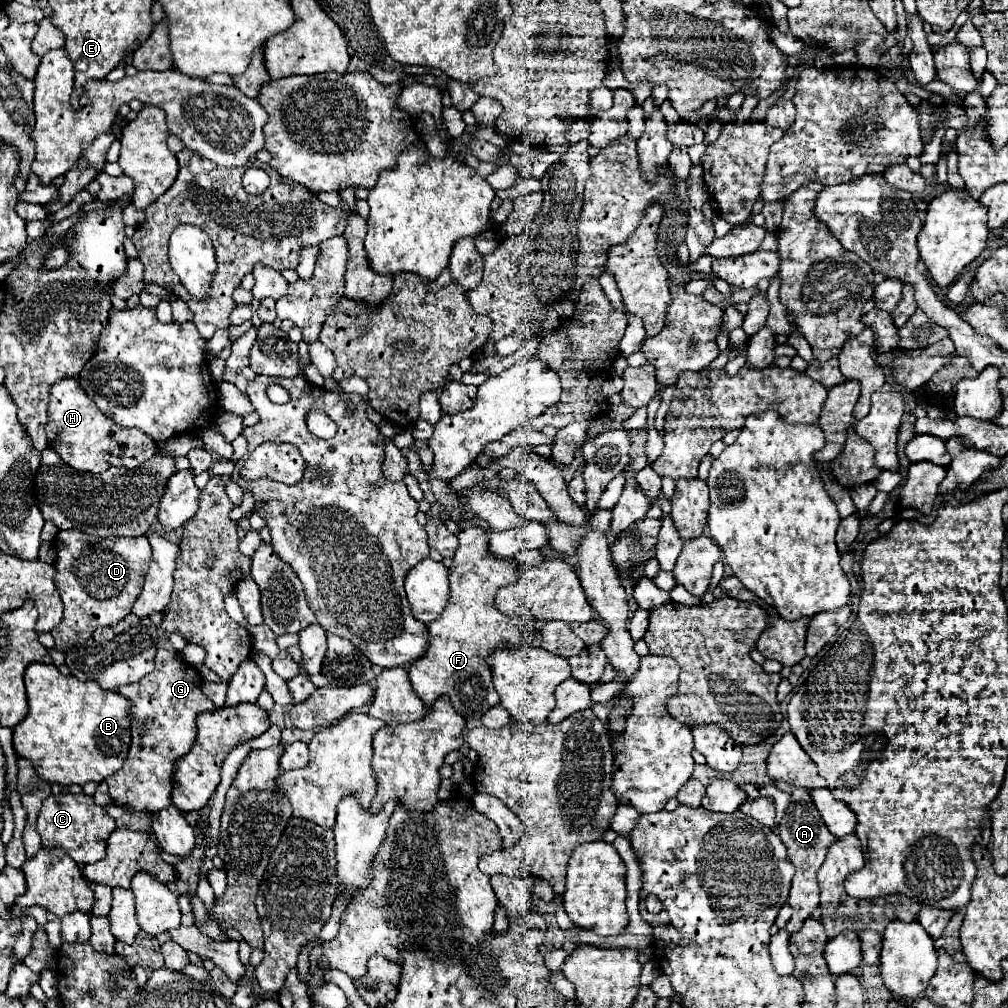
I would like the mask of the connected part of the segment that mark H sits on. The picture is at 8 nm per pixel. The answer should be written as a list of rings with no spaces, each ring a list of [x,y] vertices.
[[[59,379],[50,389],[48,405],[47,437],[49,447],[59,453],[59,457],[71,465],[77,471],[89,471],[89,473],[103,473],[109,467],[127,467],[135,469],[143,461],[157,455],[157,443],[149,439],[143,431],[117,427],[113,419],[107,415],[101,415],[97,411],[97,405],[81,391],[81,385],[77,379]]]

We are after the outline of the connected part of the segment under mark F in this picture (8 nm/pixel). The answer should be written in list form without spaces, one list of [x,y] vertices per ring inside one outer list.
[[[469,527],[457,535],[459,547],[449,567],[451,597],[445,611],[429,623],[429,645],[421,659],[409,665],[409,679],[415,693],[425,707],[439,695],[449,695],[453,707],[469,721],[481,719],[481,715],[499,703],[499,695],[493,687],[493,675],[485,659],[501,647],[525,647],[535,641],[539,631],[529,627],[521,617],[509,617],[495,607],[495,593],[499,587],[509,587],[519,581],[521,570],[515,559],[501,559],[489,551],[489,533],[483,527]]]

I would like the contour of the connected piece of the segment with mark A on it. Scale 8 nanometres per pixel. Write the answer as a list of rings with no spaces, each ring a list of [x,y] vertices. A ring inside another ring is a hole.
[[[803,791],[803,801],[791,801],[785,817],[779,823],[779,837],[783,841],[783,845],[787,847],[789,859],[795,865],[795,875],[793,875],[793,885],[789,891],[789,905],[793,907],[793,917],[787,921],[787,933],[795,933],[799,931],[799,927],[803,925],[803,921],[807,917],[811,917],[813,909],[819,905],[819,885],[817,885],[817,871],[827,855],[829,845],[835,841],[835,837],[829,833],[829,829],[825,827],[815,803],[809,799],[809,791]]]

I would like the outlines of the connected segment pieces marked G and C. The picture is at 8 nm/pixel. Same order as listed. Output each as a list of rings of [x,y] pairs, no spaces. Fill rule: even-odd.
[[[159,649],[155,655],[155,669],[145,675],[141,681],[137,683],[127,683],[121,685],[117,691],[127,697],[133,707],[131,707],[131,747],[129,747],[129,755],[121,767],[121,771],[109,775],[107,785],[109,785],[109,795],[113,797],[113,803],[123,807],[123,809],[131,809],[131,811],[149,811],[155,813],[163,807],[167,807],[171,803],[171,791],[173,791],[173,765],[179,757],[187,755],[195,743],[197,737],[197,725],[195,725],[195,717],[203,711],[213,711],[215,705],[211,703],[211,699],[201,691],[201,675],[189,667],[183,657],[179,653],[167,651],[167,649]]]
[[[59,793],[43,801],[37,817],[37,831],[43,847],[63,847],[75,863],[97,863],[105,859],[105,847],[109,835],[115,831],[115,821],[109,817],[105,807],[93,803],[93,797],[85,793]]]

